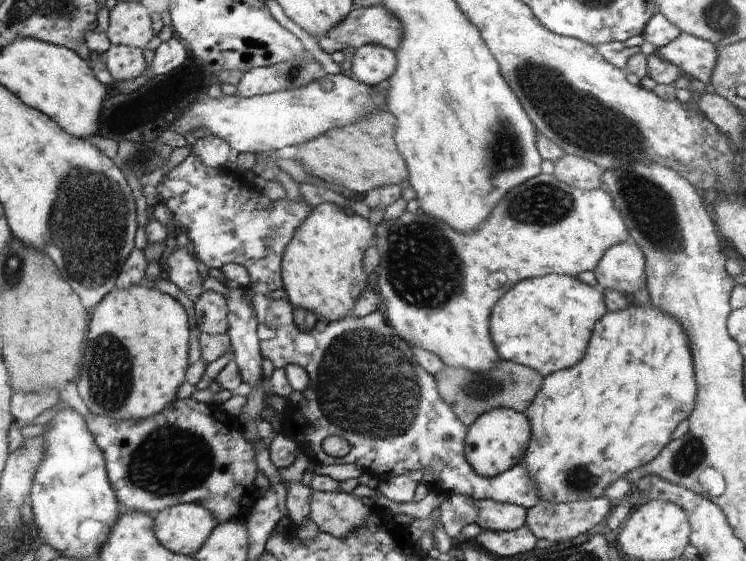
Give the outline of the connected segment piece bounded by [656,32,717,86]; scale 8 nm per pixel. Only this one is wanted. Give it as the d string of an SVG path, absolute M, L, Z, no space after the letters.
M681 32L672 43L658 49L656 54L684 74L702 81L705 86L711 82L712 70L717 62L717 48L709 41Z

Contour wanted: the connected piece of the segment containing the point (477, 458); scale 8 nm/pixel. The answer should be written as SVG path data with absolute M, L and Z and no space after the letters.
M494 409L482 414L467 428L463 450L468 465L479 476L493 478L522 463L530 440L531 429L523 413L511 409Z

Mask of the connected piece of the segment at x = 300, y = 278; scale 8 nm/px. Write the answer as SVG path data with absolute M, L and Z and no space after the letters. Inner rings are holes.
M333 202L312 207L310 215L296 228L282 256L281 280L292 307L311 311L318 320L324 318L328 322L350 315L356 298L371 286L371 279L364 273L362 260L366 250L373 244L374 236L374 230L366 218L348 213Z

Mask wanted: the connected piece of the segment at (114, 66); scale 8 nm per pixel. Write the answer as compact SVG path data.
M112 45L103 54L105 66L116 81L135 79L147 68L143 50L129 45Z

